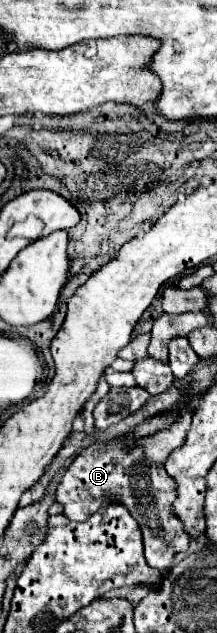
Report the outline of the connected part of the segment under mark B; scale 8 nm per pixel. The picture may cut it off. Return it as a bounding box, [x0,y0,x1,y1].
[56,393,192,571]

